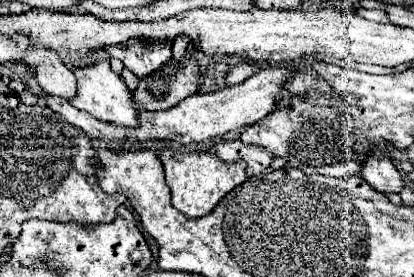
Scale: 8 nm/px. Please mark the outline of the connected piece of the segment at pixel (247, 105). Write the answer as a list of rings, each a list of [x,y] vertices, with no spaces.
[[[269,68],[269,70],[261,70],[255,76],[247,78],[245,82],[237,84],[237,86],[229,86],[229,88],[221,88],[213,94],[191,94],[189,98],[185,98],[183,102],[179,102],[175,108],[165,110],[165,112],[141,112],[139,114],[139,122],[141,128],[111,128],[111,124],[103,124],[101,120],[93,118],[87,112],[81,112],[77,108],[73,108],[67,100],[57,98],[57,96],[45,96],[45,102],[51,110],[59,112],[61,116],[65,116],[65,120],[77,128],[81,128],[85,134],[89,134],[89,138],[97,138],[103,140],[107,144],[117,144],[117,142],[129,142],[127,150],[137,150],[135,144],[147,142],[147,140],[171,140],[171,142],[179,142],[183,146],[189,144],[201,144],[205,140],[223,136],[231,130],[239,130],[243,126],[255,124],[259,120],[263,120],[269,112],[273,112],[273,106],[283,90],[283,84],[293,76],[291,68]]]

